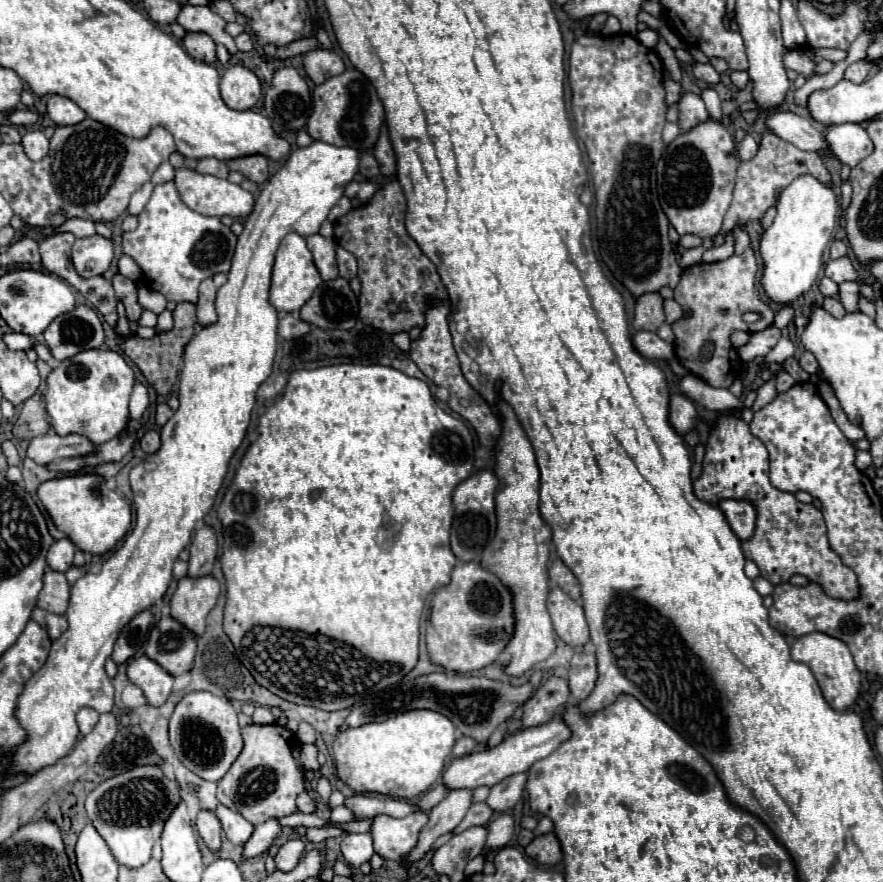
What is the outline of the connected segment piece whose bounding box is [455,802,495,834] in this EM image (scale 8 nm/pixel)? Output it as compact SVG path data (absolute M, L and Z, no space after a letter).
M477 802L477 804L473 804L473 806L467 810L465 818L459 822L459 826L455 828L455 834L463 832L463 830L467 830L467 828L471 828L471 826L485 826L485 824L489 824L491 818L493 818L493 814L495 814L495 812L487 806L487 802Z

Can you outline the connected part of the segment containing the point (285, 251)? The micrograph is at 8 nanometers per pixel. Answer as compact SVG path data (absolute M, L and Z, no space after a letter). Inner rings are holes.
M291 232L281 240L281 246L275 254L275 266L273 266L273 278L271 278L271 290L269 290L269 302L277 312L295 312L299 310L313 294L313 290L321 284L321 276L313 264L313 256L305 244L305 238Z

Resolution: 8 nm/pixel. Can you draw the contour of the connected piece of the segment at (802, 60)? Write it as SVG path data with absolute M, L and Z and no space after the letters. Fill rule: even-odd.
M785 50L783 62L785 62L785 68L791 68L791 70L795 70L807 78L813 76L815 62L809 56L805 56L803 50Z

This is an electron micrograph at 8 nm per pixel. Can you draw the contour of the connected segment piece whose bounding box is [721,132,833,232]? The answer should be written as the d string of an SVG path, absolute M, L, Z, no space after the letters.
M765 132L761 142L759 142L757 156L747 160L747 162L741 162L741 166L737 170L737 184L735 184L735 192L733 192L733 204L725 214L721 232L729 232L735 226L745 226L751 220L761 220L765 216L765 212L771 206L777 204L777 196L795 178L799 178L803 174L811 174L811 176L819 178L819 182L827 182L827 186L833 186L831 174L825 168L825 162L819 154L803 152L797 146L791 146L789 142L783 142L779 136Z

